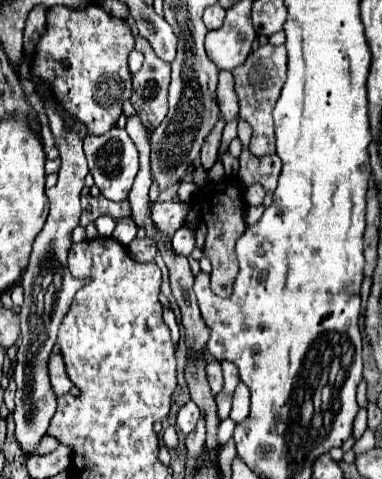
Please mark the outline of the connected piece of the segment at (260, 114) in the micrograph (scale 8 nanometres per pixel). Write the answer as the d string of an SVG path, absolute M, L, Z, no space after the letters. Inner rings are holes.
M266 45L268 53L264 55L264 47L262 53L260 49L256 49L252 55L248 55L246 63L242 67L236 67L232 71L234 81L236 81L236 93L240 99L240 119L248 121L252 127L252 137L250 137L250 153L256 157L264 157L264 155L274 155L274 127L272 127L272 109L274 103L278 101L278 95L282 91L282 85L286 81L286 47L274 47L274 45Z

